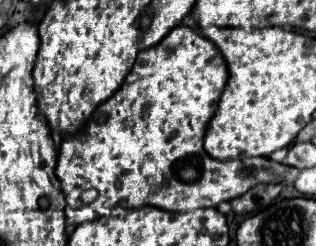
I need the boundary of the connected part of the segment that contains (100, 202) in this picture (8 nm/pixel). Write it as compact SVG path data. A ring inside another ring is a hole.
M174 27L158 45L140 51L122 87L92 113L82 131L64 135L60 141L56 177L60 179L66 199L66 225L80 225L84 221L108 217L108 211L118 205L126 209L150 205L174 213L216 207L222 201L232 201L244 195L258 183L280 183L284 173L292 167L274 163L266 157L218 161L204 151L204 131L218 109L226 81L228 67L222 53L212 45L212 41L200 37L192 27ZM150 183L158 185L158 193L150 195ZM86 189L98 191L98 197L90 205L80 203L80 193Z

